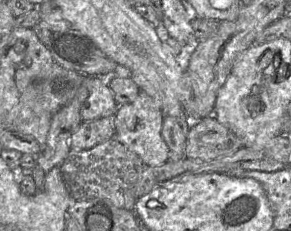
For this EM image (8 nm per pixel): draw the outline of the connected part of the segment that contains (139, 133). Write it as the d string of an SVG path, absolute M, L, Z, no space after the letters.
M140 91L135 101L119 105L115 114L115 136L128 150L135 153L145 166L161 166L171 158L171 151L162 138L164 114L155 101Z

